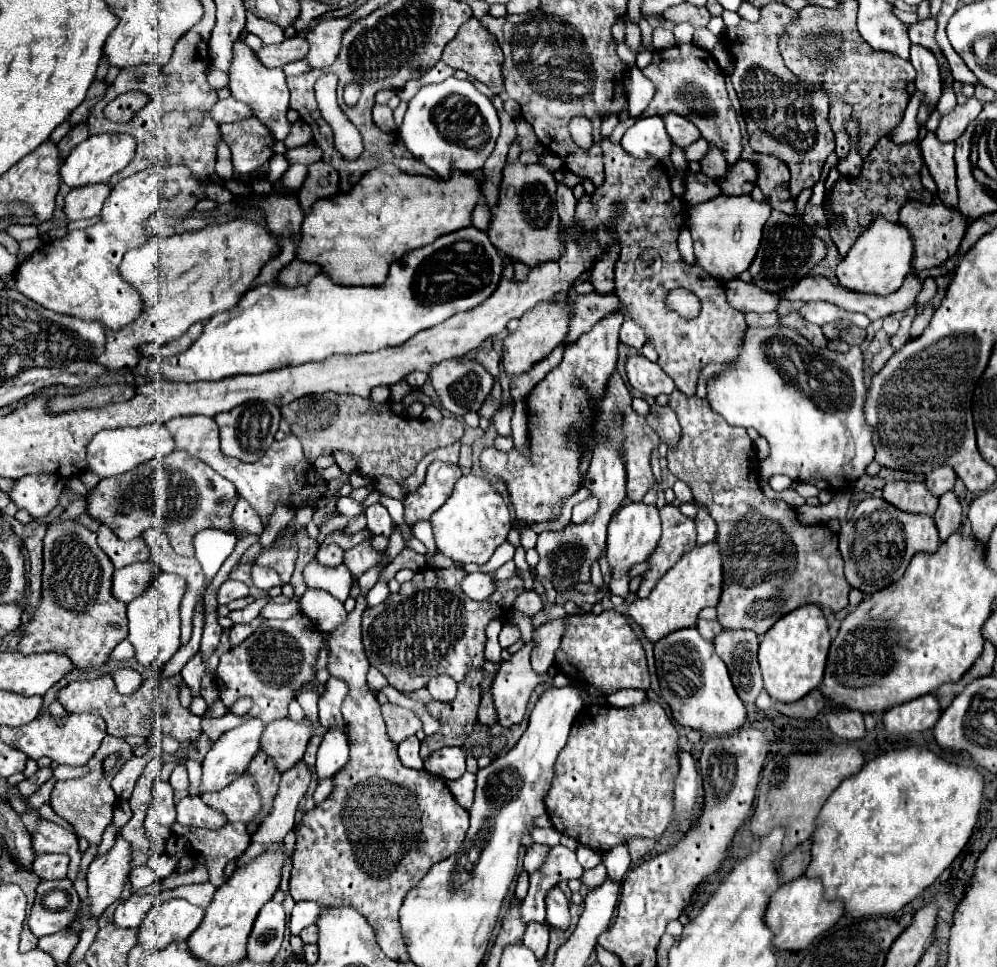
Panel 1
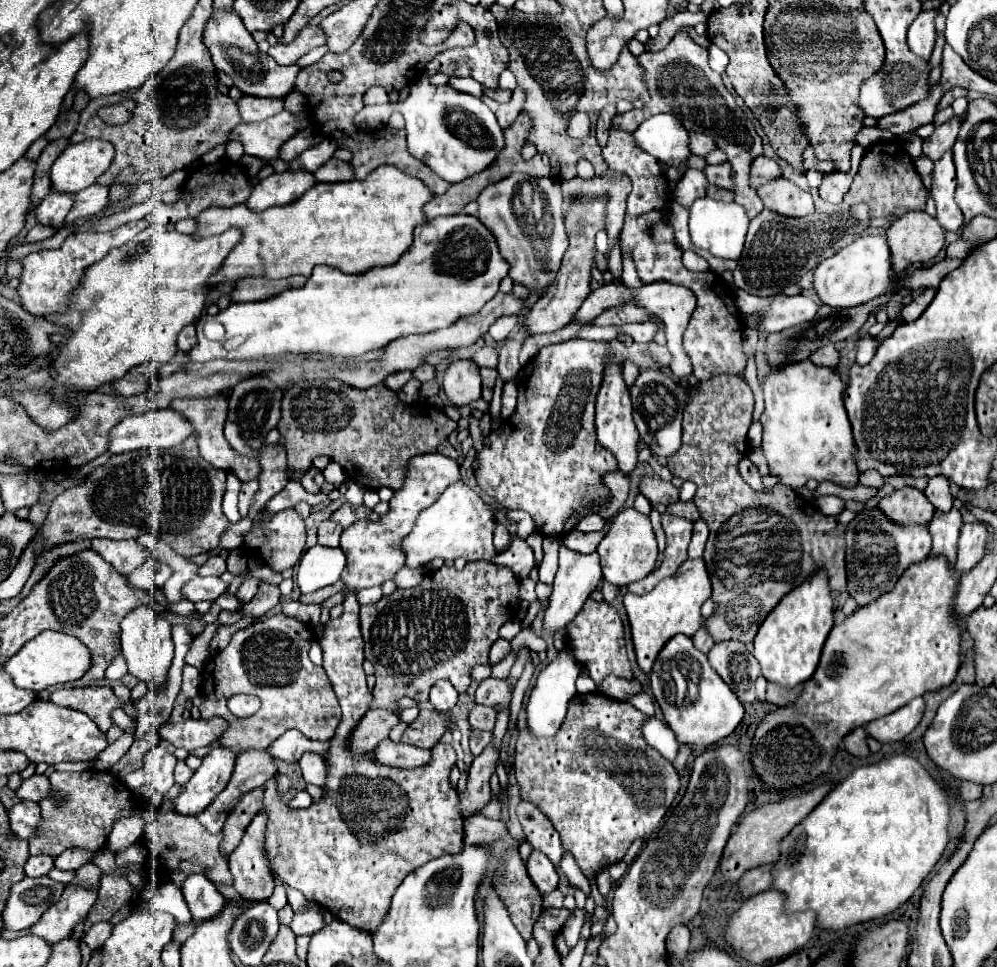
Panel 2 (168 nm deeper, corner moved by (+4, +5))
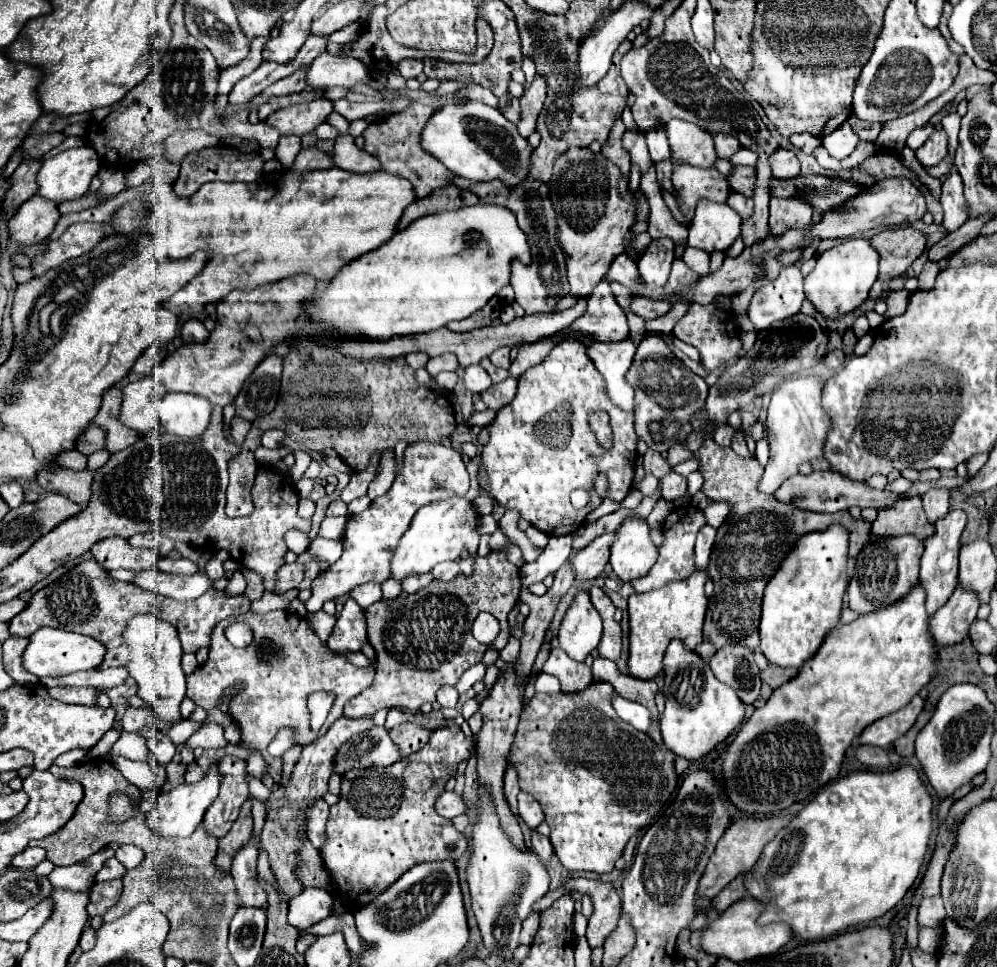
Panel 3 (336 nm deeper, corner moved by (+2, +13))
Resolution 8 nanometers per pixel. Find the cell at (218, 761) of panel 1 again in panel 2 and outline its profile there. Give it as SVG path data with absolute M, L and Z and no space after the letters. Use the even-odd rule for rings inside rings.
M213 748L203 758L203 764L195 770L191 780L183 786L181 794L171 800L173 812L181 816L197 816L203 812L227 786L233 774L235 758L237 752L229 748Z

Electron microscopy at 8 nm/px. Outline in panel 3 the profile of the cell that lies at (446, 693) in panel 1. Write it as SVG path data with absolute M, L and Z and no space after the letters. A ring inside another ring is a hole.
M441 686L437 690L437 702L443 706L443 708L455 708L457 706L457 700L459 700L459 694L453 686Z

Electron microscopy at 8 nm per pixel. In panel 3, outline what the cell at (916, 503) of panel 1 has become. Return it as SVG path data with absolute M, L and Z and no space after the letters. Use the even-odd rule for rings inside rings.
M921 496L901 498L887 510L879 510L877 520L871 528L873 536L901 536L915 534L919 538L927 538L933 534L933 524L925 520L925 510L921 504Z

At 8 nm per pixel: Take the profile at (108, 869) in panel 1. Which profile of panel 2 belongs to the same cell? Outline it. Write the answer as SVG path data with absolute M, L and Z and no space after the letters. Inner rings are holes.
M67 886L65 894L27 930L47 942L57 942L75 930L79 922L85 922L91 904L95 902L95 890L83 890L77 886Z

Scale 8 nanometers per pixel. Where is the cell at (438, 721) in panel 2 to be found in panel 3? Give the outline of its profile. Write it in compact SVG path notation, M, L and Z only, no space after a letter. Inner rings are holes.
M405 722L401 726L395 726L389 730L389 734L391 734L393 742L399 744L403 756L409 756L411 752L421 750L429 742L429 736L431 736L429 730L421 728L419 724L413 724L413 722Z

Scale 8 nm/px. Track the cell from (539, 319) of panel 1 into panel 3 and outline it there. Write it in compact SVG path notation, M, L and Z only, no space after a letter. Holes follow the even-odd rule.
M569 148L559 156L549 190L559 222L559 244L565 252L567 282L573 294L587 298L629 240L629 228L635 222L633 196L619 168L589 148Z

